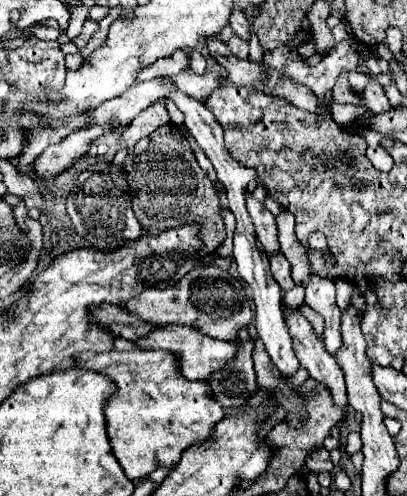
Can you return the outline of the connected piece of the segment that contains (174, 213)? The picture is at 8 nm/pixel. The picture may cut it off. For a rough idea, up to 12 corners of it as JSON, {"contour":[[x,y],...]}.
{"contour":[[173,124],[123,162],[145,234],[199,224],[225,240],[215,184]]}

